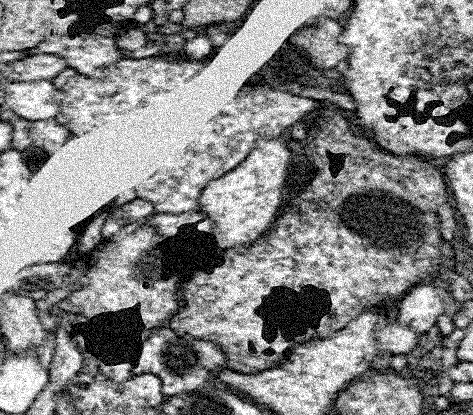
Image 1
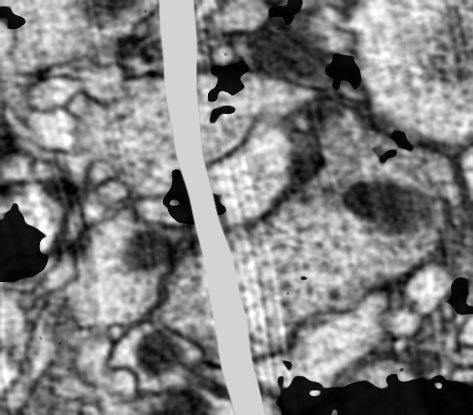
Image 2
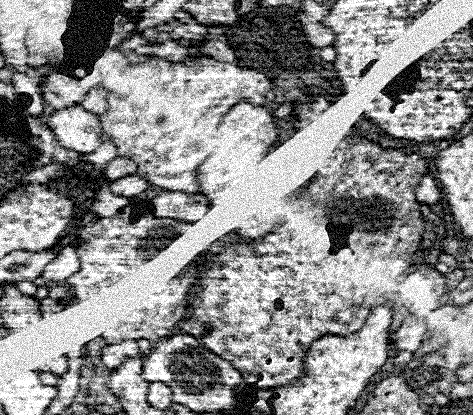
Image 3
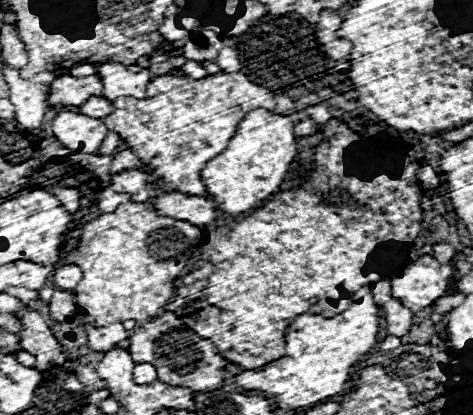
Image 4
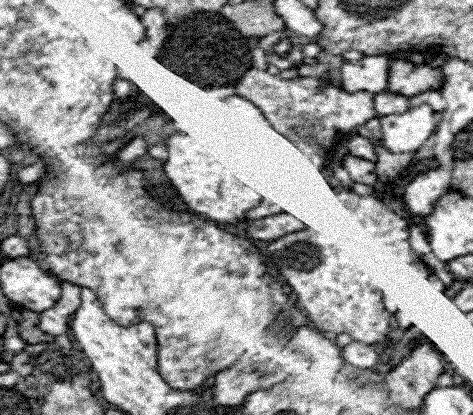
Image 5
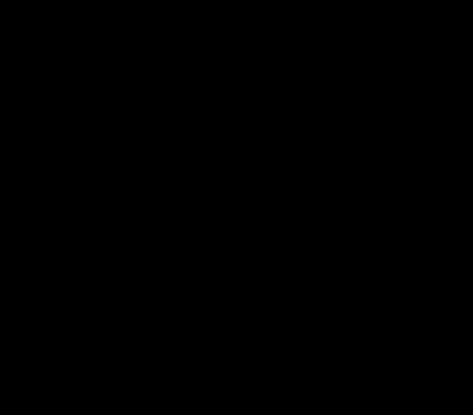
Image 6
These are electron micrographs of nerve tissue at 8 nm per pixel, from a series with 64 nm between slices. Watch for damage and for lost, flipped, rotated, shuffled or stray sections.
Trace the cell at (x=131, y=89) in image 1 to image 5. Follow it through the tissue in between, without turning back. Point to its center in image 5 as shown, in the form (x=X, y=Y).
(x=307, y=111)

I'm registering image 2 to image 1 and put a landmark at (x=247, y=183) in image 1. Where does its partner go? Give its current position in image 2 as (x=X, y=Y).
(x=246, y=169)

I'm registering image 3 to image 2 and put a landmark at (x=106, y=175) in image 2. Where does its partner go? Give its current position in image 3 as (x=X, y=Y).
(x=119, y=174)

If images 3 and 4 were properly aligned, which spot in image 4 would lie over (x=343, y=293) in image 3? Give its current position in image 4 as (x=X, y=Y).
(x=325, y=275)

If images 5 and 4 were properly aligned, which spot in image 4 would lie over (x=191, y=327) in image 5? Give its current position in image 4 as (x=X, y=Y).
(x=257, y=318)

